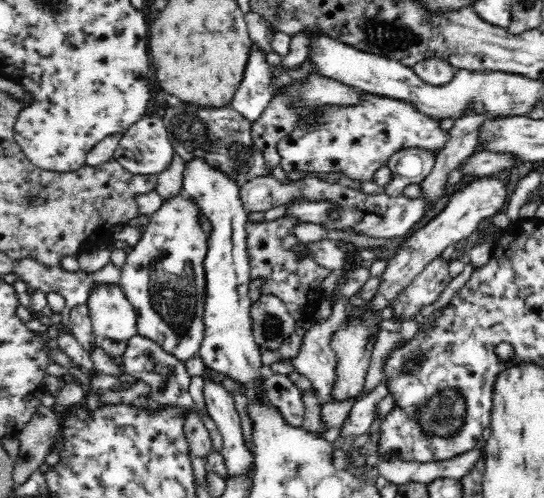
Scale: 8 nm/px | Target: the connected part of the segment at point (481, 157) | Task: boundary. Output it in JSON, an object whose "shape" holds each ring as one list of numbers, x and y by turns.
{"shape":[[482,150,470,154,461,164,458,164,457,169,463,173,463,176,472,174,478,178,500,173,518,164,520,161,510,153]]}

